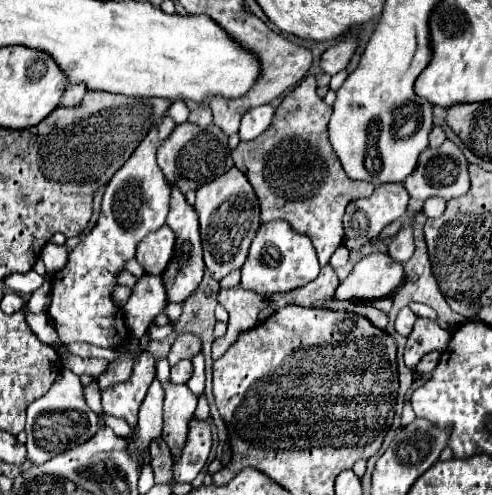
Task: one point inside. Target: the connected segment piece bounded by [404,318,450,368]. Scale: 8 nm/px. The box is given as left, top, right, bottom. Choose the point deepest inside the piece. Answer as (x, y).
(427, 335)

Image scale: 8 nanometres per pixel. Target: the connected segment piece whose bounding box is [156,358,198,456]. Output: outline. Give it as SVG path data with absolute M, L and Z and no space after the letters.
M164 360L156 366L156 378L160 380L166 396L163 406L162 438L170 446L172 456L178 456L186 444L188 436L188 422L196 410L198 398L190 392L186 384L170 382L170 366Z

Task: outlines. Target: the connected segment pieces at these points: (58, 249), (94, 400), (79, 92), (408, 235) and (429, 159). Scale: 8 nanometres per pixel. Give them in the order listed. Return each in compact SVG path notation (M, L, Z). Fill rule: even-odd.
M48 242L44 246L40 258L46 264L46 272L54 274L54 272L58 272L58 270L62 270L66 266L66 262L68 262L68 248L66 248L66 244L64 246L56 246L56 244Z
M92 380L88 386L84 386L84 398L86 398L88 406L90 406L96 414L102 412L102 408L100 408L100 388L98 388L98 382L96 382L96 380Z
M68 84L68 88L64 90L60 102L62 102L64 106L76 106L76 104L82 102L86 90L88 90L86 84Z
M410 220L404 222L404 226L400 228L400 232L392 238L392 242L388 244L388 254L394 262L408 262L414 254L414 240L412 240L412 230L410 230Z
M446 140L442 146L438 148L426 148L426 152L422 152L422 156L418 158L418 166L416 170L406 178L404 182L408 194L414 198L414 200L428 200L428 198L444 198L446 202L452 200L452 198L460 198L468 192L470 188L470 178L468 178L468 162L462 154L462 150L452 142L452 140Z

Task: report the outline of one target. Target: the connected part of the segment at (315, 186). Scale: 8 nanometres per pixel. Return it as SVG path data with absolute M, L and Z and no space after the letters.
M306 76L292 92L286 94L282 104L276 108L276 116L272 118L270 128L260 134L256 140L240 142L238 148L232 152L234 166L242 170L252 184L258 202L260 202L260 222L272 222L272 220L286 220L294 232L306 234L312 240L312 246L316 250L318 262L324 268L332 256L332 252L342 244L342 212L344 208L358 198L370 196L374 190L372 184L366 182L354 182L346 176L338 156L334 154L330 140L328 140L328 120L330 120L332 108L316 94L316 78Z

